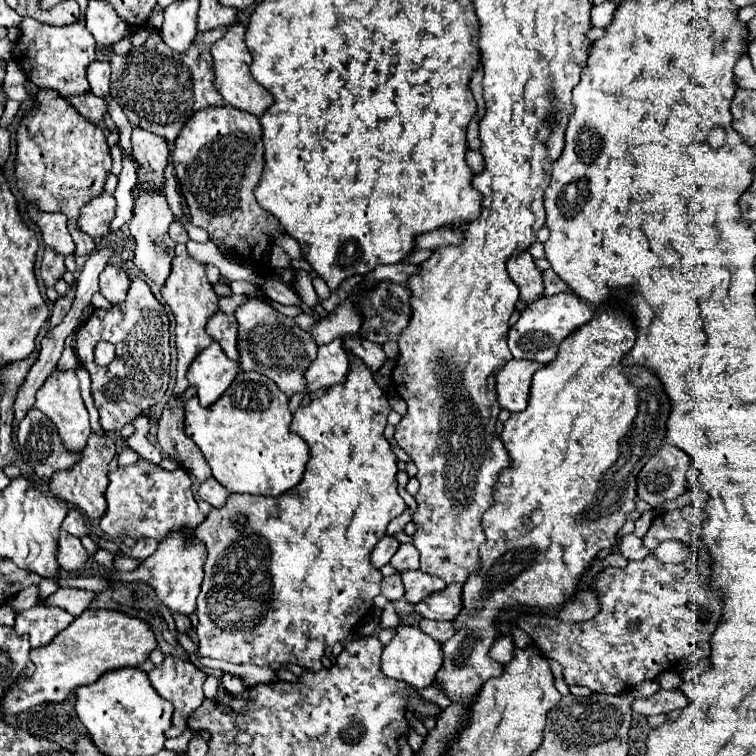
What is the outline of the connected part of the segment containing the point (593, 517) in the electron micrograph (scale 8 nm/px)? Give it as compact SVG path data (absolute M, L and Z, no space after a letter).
M606 306L606 308L596 308L596 316L584 324L582 328L578 328L574 332L574 336L568 336L568 340L564 340L564 344L560 344L560 352L558 358L552 364L546 364L546 368L538 370L532 378L532 390L530 390L530 400L526 410L522 412L512 412L512 416L508 418L508 422L504 424L504 432L500 434L510 458L512 458L512 468L508 472L504 472L504 476L500 476L500 484L496 484L496 504L482 516L482 528L486 532L488 542L480 548L480 558L482 558L482 568L476 576L472 576L472 580L468 580L464 584L464 610L458 614L458 618L454 620L456 626L456 636L452 636L452 640L442 644L444 650L444 666L440 668L440 672L436 674L436 682L446 690L448 698L452 702L472 702L472 698L476 696L476 692L480 690L480 686L492 678L502 674L502 664L490 660L488 650L496 638L496 628L494 628L494 620L498 616L500 610L512 608L516 604L524 604L524 606L540 606L540 608L556 608L562 606L564 602L568 602L576 590L576 584L582 576L582 572L588 568L588 564L592 562L592 558L598 554L598 550L602 548L612 548L616 544L616 534L618 530L624 526L626 516L634 510L634 498L636 498L636 474L640 472L640 468L652 458L652 454L662 446L664 442L664 432L666 432L666 420L670 414L670 402L662 390L660 380L654 378L654 374L650 370L632 366L632 368L624 368L620 364L622 356L632 348L632 342L636 340L636 332L634 332L634 324L628 316L626 310L622 310L620 306Z

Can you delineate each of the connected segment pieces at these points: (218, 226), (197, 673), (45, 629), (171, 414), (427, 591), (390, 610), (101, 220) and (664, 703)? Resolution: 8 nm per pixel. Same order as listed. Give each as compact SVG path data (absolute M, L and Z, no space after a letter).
M232 106L196 112L176 138L172 162L180 192L188 202L190 222L206 228L210 240L226 246L226 252L234 252L240 262L268 272L264 256L272 246L272 238L284 236L286 230L270 212L256 204L254 196L254 188L260 184L264 170L260 120Z
M166 656L164 664L156 666L152 672L148 672L148 676L150 676L154 690L174 706L172 728L166 732L166 738L178 738L188 728L188 718L196 712L196 708L200 708L200 704L204 700L202 684L206 682L206 674L192 662L186 662L182 658L174 658L174 656Z
M34 606L30 610L16 614L14 630L18 636L28 634L30 646L40 648L50 644L64 628L68 628L74 622L74 616L68 614L62 608L46 608L46 606Z
M190 388L188 392L182 394L180 400L164 408L162 418L158 420L158 444L168 458L174 458L188 472L192 472L198 478L198 482L204 482L212 476L210 468L200 448L184 434L184 412L186 412L184 404L194 396L196 396L196 390Z
M406 570L406 572L402 572L402 582L404 582L404 588L406 588L404 596L412 604L418 604L426 596L446 588L444 580L440 580L436 576L428 576L428 574L420 572L420 570Z
M388 602L386 608L382 610L382 628L396 628L398 626L398 614L394 612L394 606Z
M102 192L96 200L88 202L82 208L78 224L90 236L108 238L110 236L110 222L114 220L114 212L116 212L116 200L110 194Z
M658 690L656 694L652 694L648 698L634 700L632 708L638 714L652 716L652 714L668 714L672 710L680 710L686 704L688 704L688 700L682 690Z

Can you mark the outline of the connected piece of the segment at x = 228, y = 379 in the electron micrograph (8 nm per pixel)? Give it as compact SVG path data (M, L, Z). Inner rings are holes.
M216 342L202 350L188 368L188 382L198 390L200 406L210 408L234 382L238 370L238 364L232 364Z

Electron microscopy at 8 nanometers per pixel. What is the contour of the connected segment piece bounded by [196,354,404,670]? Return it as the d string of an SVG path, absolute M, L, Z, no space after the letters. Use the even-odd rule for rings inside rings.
M350 354L350 356L352 356L352 364L350 364L350 372L346 376L346 382L326 388L326 392L322 396L314 398L308 406L300 406L298 412L294 414L292 424L290 424L290 430L294 434L298 434L308 444L308 448L312 450L310 460L306 462L302 482L296 488L292 488L290 492L286 492L284 496L274 498L274 500L262 498L262 496L252 496L252 494L230 494L226 506L222 506L218 510L212 508L210 514L206 516L204 524L200 524L200 528L196 528L196 538L200 542L204 542L204 546L206 546L204 582L202 582L202 590L200 590L198 606L196 606L198 640L200 640L200 654L202 656L226 660L226 662L232 662L232 664L268 666L272 662L278 662L278 664L300 664L300 666L306 666L306 668L312 668L312 670L320 670L322 668L320 658L324 656L324 648L334 646L336 642L344 644L344 642L352 640L350 636L354 634L360 620L364 616L368 616L374 608L372 598L380 594L382 574L380 574L380 570L372 568L370 552L376 546L376 542L384 536L384 528L388 526L388 522L404 510L404 500L398 496L398 490L396 490L398 488L398 482L396 482L398 458L392 452L392 446L388 444L388 440L384 438L386 412L390 412L386 394L382 392L382 388L374 380L370 366L366 366L366 362L360 360L358 356L354 356L354 354ZM288 626L294 626L294 630L290 632Z

